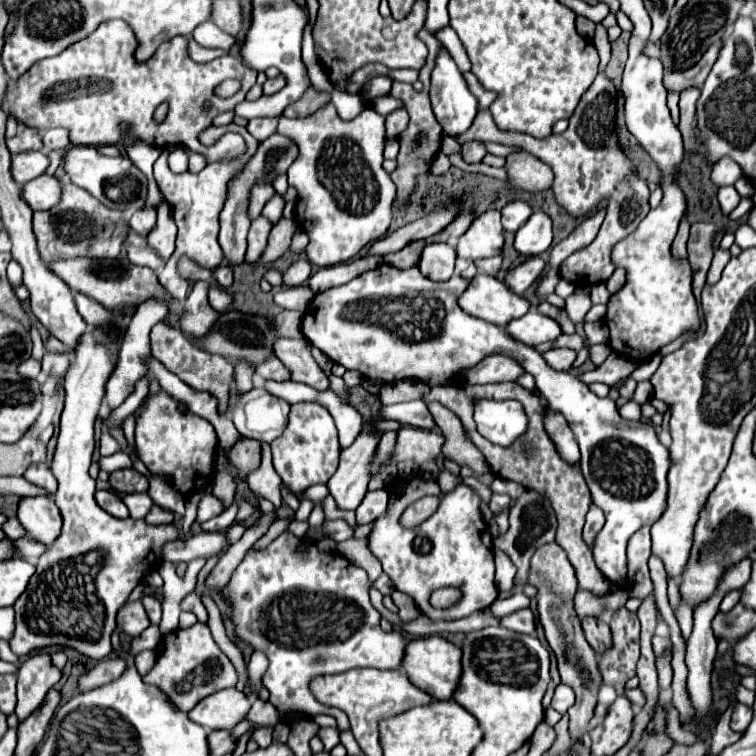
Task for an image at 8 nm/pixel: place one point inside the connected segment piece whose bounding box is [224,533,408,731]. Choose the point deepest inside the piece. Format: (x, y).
(297, 607)

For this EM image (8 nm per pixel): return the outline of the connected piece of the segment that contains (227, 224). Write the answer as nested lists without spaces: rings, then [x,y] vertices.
[[[274,133],[272,137],[268,137],[266,141],[262,141],[256,149],[256,153],[248,159],[248,163],[230,179],[230,187],[228,187],[228,199],[224,203],[224,209],[220,213],[220,245],[224,249],[224,257],[234,265],[234,263],[240,263],[244,261],[244,253],[246,253],[246,235],[250,231],[250,213],[248,213],[248,207],[250,207],[250,193],[252,193],[252,187],[258,185],[258,183],[268,183],[272,185],[274,177],[282,175],[288,171],[288,167],[294,163],[294,159],[298,157],[298,147],[292,139],[280,135],[280,133]]]

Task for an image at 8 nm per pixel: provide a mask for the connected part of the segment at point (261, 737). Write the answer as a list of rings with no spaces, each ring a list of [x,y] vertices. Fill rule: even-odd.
[[[260,727],[256,729],[256,733],[250,735],[252,741],[258,743],[258,747],[268,747],[272,743],[272,729],[270,727]]]

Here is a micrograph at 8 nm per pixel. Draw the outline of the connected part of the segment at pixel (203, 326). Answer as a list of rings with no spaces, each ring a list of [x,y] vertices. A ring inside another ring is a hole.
[[[196,281],[182,307],[180,331],[194,339],[204,339],[220,319],[220,313],[208,305],[206,291],[208,291],[208,283]]]

